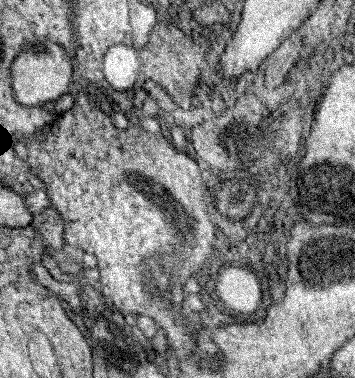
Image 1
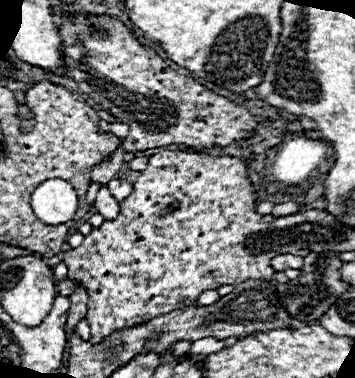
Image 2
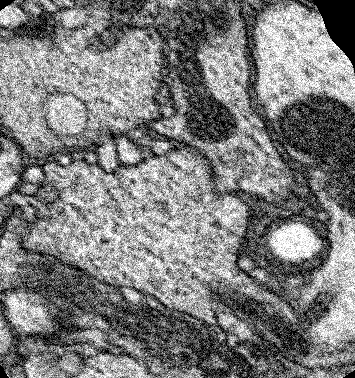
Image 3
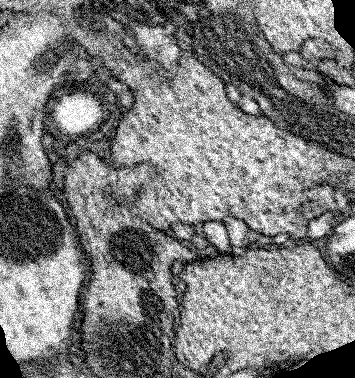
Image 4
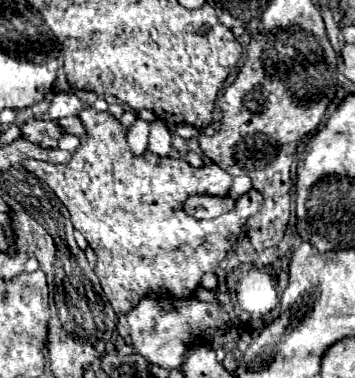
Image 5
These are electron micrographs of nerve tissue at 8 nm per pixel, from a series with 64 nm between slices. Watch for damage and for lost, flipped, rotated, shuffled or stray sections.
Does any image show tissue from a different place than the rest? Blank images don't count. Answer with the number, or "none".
none

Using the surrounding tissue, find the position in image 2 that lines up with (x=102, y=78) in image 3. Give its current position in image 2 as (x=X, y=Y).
(x=55, y=147)

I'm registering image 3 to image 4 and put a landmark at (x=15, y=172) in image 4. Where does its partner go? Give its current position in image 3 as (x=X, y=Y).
(x=346, y=182)

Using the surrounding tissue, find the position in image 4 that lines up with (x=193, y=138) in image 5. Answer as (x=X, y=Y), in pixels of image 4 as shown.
(x=188, y=249)

